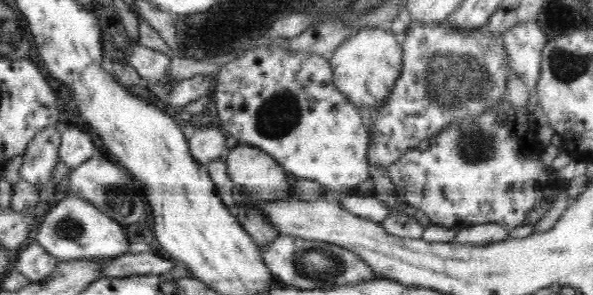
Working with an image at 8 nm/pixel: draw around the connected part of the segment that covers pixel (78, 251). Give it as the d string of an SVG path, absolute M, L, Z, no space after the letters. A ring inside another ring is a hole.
M70 194L60 202L51 203L50 210L33 233L33 240L59 261L119 257L130 248L125 226L102 214L86 200Z

